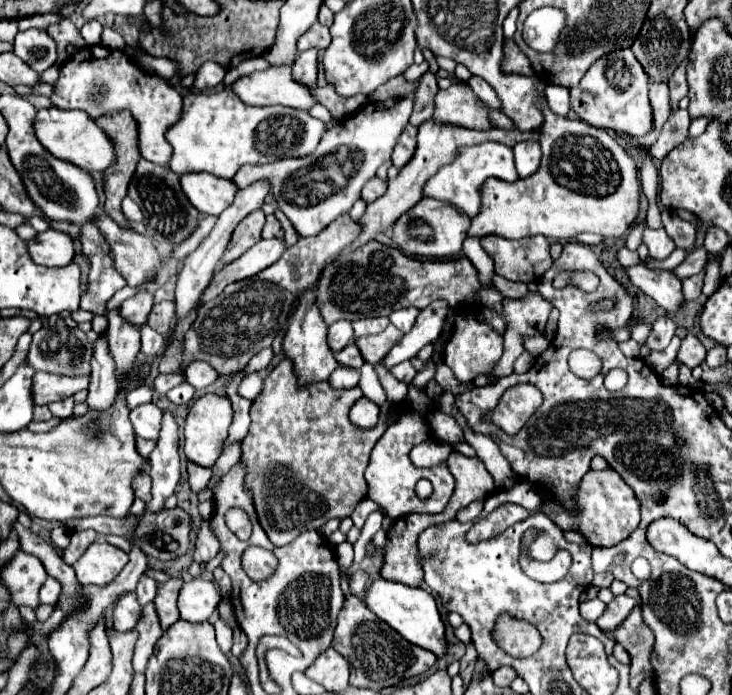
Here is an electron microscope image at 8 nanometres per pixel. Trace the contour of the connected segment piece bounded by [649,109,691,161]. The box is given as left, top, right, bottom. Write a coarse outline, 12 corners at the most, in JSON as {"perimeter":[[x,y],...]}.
{"perimeter":[[675,109],[649,149],[655,161],[687,139],[689,113]]}

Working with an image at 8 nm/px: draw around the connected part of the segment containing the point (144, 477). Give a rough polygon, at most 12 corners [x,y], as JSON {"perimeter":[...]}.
{"perimeter":[[147,471],[133,479],[135,497],[149,501],[151,479]]}

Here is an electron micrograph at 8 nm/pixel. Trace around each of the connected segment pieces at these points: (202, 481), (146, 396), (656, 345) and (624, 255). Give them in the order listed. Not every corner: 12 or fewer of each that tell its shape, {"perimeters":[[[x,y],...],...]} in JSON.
{"perimeters":[[[187,461],[191,491],[201,491],[213,475],[211,469]],[[133,387],[127,393],[127,409],[151,401],[153,389]],[[657,317],[647,345],[663,351],[677,325],[669,317]],[[627,247],[617,251],[617,261],[623,267],[637,265],[637,251]]]}

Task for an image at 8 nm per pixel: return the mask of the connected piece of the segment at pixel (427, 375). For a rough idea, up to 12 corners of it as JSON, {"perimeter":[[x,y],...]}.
{"perimeter":[[432,359],[425,363],[424,369],[417,372],[413,385],[425,388],[434,378],[435,363]]}

